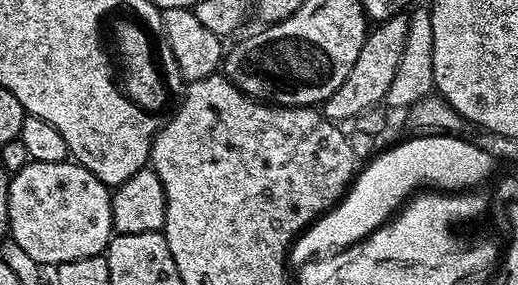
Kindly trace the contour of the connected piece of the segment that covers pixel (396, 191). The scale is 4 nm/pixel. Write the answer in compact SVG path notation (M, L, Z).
M430 133L428 137L408 139L376 156L362 171L355 176L346 194L321 215L295 239L290 248L288 261L291 266L300 269L304 264L323 255L331 255L346 247L351 247L362 239L366 239L371 232L387 222L402 206L415 194L422 185L434 185L442 191L462 191L482 182L496 166L496 160L490 153L480 149L473 140L460 138L452 133Z

